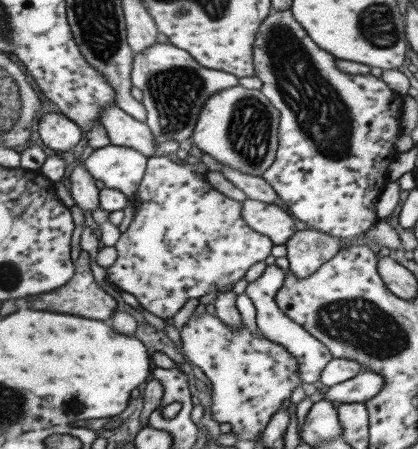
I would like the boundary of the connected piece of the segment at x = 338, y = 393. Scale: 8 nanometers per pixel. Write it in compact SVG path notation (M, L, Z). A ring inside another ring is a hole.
M370 370L361 371L358 375L354 375L352 379L328 386L322 399L331 402L338 401L338 403L363 403L372 399L374 393L378 393L384 387L382 383L384 383L382 376Z

